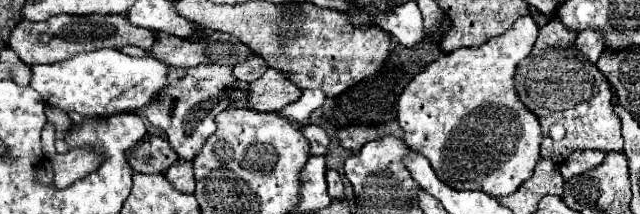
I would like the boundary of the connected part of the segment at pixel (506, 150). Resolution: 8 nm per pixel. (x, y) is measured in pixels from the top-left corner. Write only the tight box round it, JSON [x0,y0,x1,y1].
[398,16,542,198]

